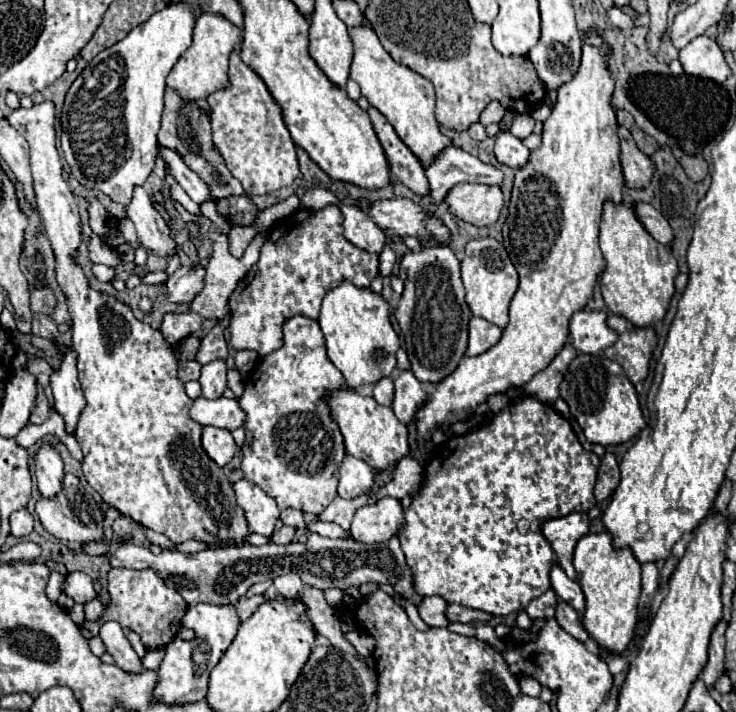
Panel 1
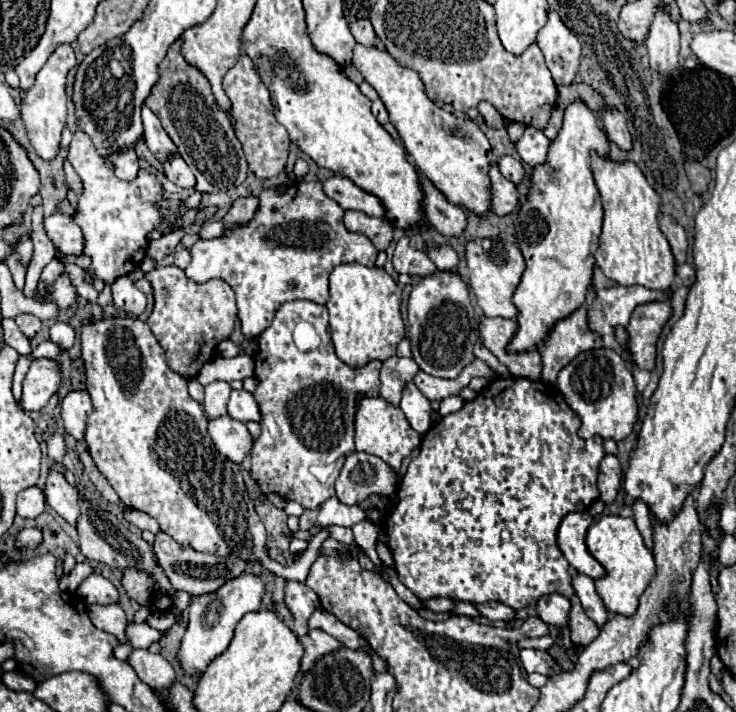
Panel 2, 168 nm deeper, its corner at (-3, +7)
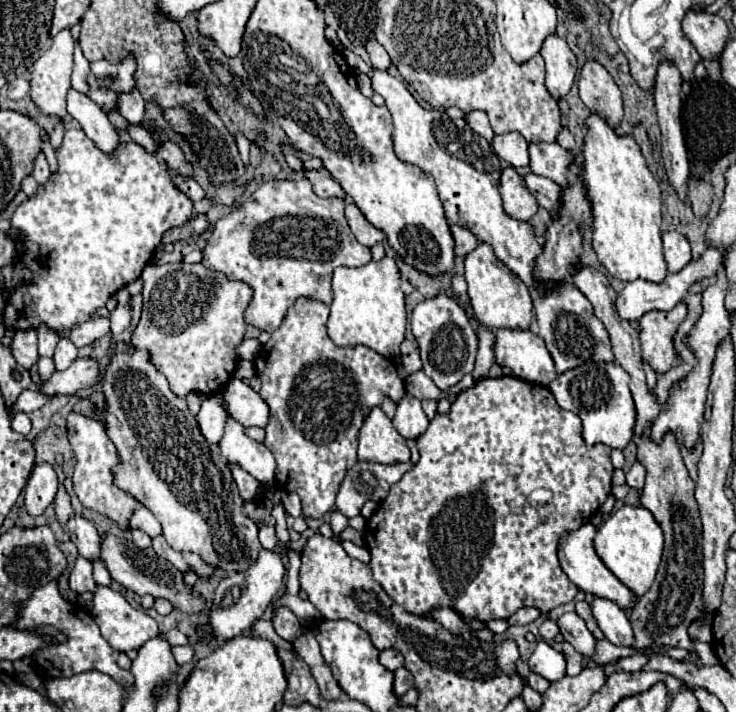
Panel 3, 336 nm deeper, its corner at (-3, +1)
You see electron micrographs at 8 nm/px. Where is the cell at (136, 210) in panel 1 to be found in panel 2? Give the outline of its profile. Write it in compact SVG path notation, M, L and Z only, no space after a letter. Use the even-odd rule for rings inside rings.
M120 150L108 156L108 160L114 164L114 174L122 180L134 180L138 174L138 156L134 150Z

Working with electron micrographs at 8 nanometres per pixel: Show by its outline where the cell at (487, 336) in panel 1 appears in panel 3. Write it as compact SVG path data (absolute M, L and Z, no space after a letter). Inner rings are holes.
M496 330L494 356L498 366L510 368L512 376L524 382L548 386L556 378L554 362L546 344L530 330Z

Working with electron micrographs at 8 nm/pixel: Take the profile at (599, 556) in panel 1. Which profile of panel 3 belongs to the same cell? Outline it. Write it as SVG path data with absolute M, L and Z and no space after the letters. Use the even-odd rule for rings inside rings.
M622 506L616 510L596 532L594 548L604 566L632 590L634 598L642 598L646 590L652 586L662 550L664 550L664 536L654 520L654 516L642 506Z

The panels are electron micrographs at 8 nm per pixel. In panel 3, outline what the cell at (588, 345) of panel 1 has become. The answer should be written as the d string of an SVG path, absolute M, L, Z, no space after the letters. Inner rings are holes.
M708 248L700 260L692 260L686 268L682 268L680 272L676 274L668 274L666 280L662 284L654 284L654 282L646 282L646 280L634 280L634 282L628 282L624 286L624 290L618 294L616 298L616 310L618 310L618 316L626 322L638 322L642 318L642 314L650 312L650 310L672 310L680 300L684 300L684 296L688 294L688 288L698 282L698 280L704 280L704 278L714 278L716 272L718 272L718 266L720 266L720 252L714 250L714 248Z

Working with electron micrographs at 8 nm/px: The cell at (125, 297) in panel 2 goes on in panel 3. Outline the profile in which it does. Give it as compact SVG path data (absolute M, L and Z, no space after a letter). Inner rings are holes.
M120 288L114 294L118 306L110 312L110 324L112 324L112 334L120 334L122 330L126 330L130 326L132 320L132 306L130 306L130 292L126 288Z

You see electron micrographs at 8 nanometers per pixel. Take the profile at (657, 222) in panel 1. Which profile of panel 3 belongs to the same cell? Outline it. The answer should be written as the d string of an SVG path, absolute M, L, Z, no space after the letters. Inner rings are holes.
M664 232L662 242L664 242L664 256L668 262L668 272L680 272L692 260L688 240L678 232Z

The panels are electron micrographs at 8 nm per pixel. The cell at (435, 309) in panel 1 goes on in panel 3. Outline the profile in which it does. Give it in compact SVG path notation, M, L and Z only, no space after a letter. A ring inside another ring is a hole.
M444 294L422 300L414 308L410 324L412 324L412 334L420 346L422 372L428 378L432 378L440 390L448 390L450 386L458 384L464 374L472 372L476 362L478 338L468 322L464 308L456 300L446 298Z

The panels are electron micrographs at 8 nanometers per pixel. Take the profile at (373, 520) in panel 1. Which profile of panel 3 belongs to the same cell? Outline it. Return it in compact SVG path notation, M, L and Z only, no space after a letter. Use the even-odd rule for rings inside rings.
M374 408L360 428L358 458L382 464L398 464L410 460L406 438L398 434L392 420L380 408Z

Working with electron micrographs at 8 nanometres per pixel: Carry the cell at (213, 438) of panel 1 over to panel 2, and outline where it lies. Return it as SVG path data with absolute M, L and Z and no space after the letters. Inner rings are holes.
M230 416L214 418L208 422L208 434L216 450L234 464L240 464L252 452L254 438L250 436L246 424L240 420Z

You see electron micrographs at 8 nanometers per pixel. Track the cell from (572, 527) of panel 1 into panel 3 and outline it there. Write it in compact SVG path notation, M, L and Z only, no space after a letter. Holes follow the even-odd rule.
M582 524L578 530L562 534L558 542L558 558L560 566L566 572L566 576L588 596L602 596L608 600L614 600L620 608L630 608L632 606L632 592L604 566L604 562L598 558L592 540L594 540L596 528L592 524Z

